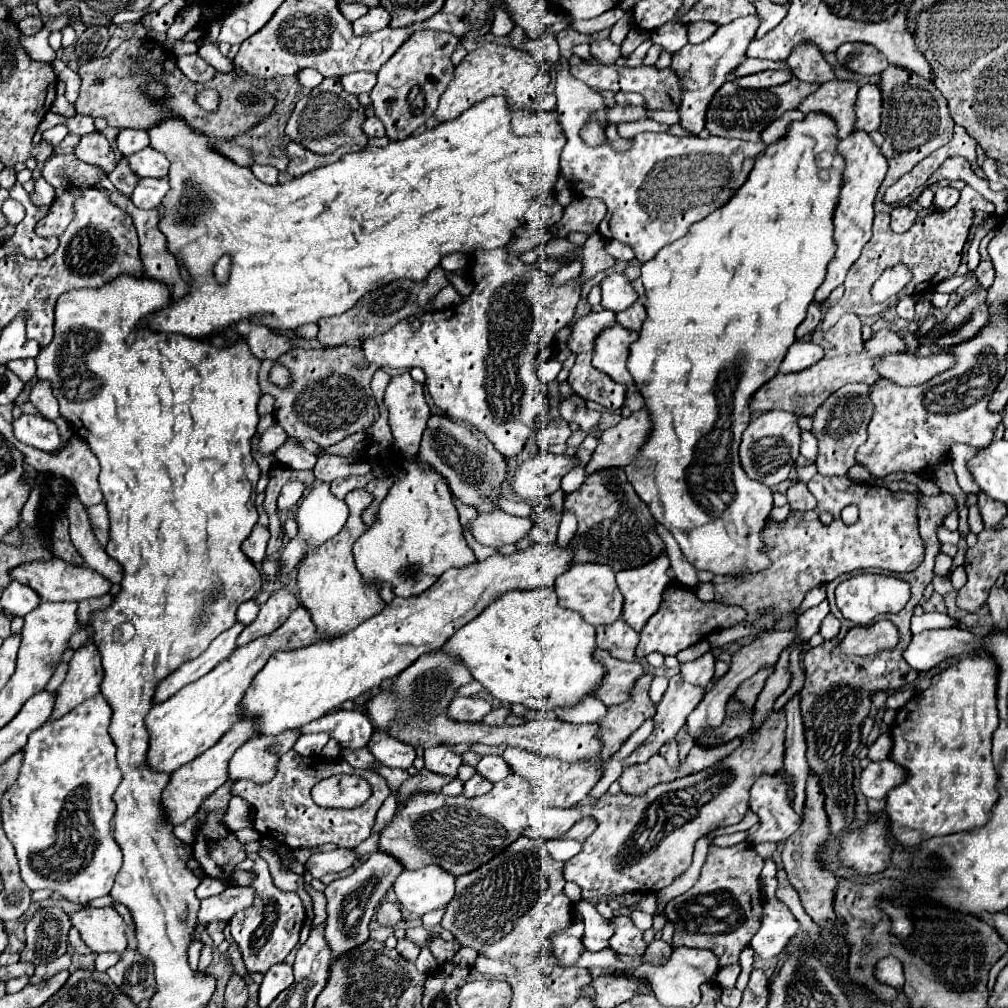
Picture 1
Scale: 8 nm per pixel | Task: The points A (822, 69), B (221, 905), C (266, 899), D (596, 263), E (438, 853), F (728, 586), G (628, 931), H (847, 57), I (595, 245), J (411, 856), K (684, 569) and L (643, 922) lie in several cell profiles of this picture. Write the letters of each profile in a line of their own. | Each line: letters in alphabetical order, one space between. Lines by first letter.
A
B
C
D I
E J
F
G
H
K
L

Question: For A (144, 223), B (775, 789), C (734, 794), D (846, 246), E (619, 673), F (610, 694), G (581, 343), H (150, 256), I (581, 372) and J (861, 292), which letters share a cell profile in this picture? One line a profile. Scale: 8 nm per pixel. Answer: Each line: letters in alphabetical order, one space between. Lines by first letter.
A H
B
C
D
E F
G
I
J

